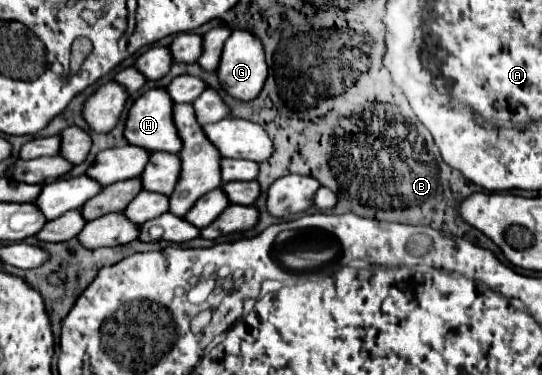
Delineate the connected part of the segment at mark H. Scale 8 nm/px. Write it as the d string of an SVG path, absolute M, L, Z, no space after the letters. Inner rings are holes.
M151 89L151 91L143 93L141 97L137 97L129 109L125 131L123 131L123 137L127 139L127 143L143 147L151 153L155 153L155 151L179 153L183 143L175 135L175 123L171 121L171 109L173 109L173 103L169 101L165 89Z

